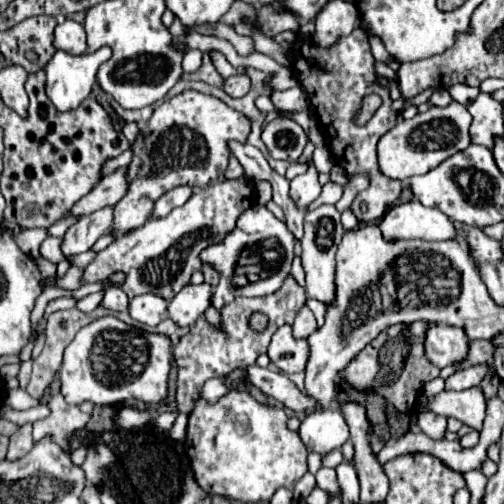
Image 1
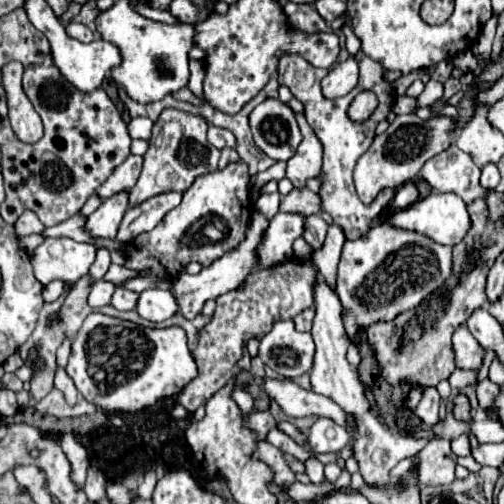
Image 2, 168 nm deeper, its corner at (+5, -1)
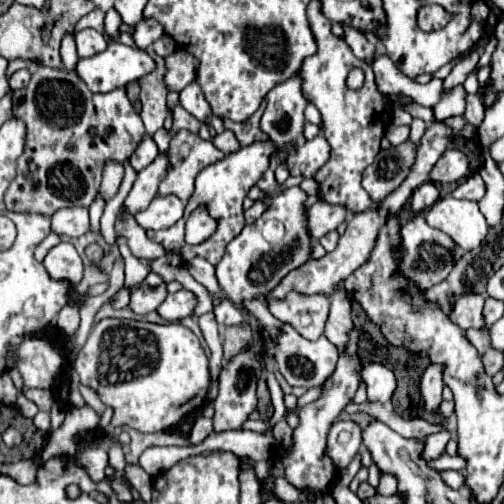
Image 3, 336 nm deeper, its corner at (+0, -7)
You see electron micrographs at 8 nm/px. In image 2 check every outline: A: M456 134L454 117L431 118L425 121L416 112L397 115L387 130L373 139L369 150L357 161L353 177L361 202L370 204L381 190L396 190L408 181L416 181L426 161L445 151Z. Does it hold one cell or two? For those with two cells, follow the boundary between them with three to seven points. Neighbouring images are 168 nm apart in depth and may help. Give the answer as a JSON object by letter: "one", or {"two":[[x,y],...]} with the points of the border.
{"A":"one"}

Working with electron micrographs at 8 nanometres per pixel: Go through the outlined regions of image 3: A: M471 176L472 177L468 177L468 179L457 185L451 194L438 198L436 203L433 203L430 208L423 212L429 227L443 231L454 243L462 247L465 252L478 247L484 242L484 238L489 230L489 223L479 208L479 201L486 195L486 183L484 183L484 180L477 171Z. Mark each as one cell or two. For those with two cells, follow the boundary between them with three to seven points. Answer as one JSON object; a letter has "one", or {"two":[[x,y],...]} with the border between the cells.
{"A":{"two":[[450,196],[464,199],[478,202]]}}

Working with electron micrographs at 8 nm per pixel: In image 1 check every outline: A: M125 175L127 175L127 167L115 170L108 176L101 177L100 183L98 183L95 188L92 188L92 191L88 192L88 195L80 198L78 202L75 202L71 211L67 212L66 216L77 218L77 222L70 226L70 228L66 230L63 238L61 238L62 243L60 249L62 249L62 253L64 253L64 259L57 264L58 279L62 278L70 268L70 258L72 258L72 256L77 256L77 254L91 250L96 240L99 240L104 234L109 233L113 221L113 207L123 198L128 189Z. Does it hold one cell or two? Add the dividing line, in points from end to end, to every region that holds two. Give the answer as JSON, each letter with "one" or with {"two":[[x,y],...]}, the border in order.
{"A":{"two":[[113,206],[101,207],[96,211],[81,215],[77,219]]}}

